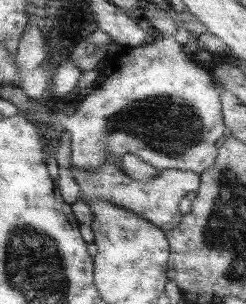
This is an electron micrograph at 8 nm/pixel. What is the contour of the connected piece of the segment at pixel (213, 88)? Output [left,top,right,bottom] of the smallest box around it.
[55,36,227,175]

